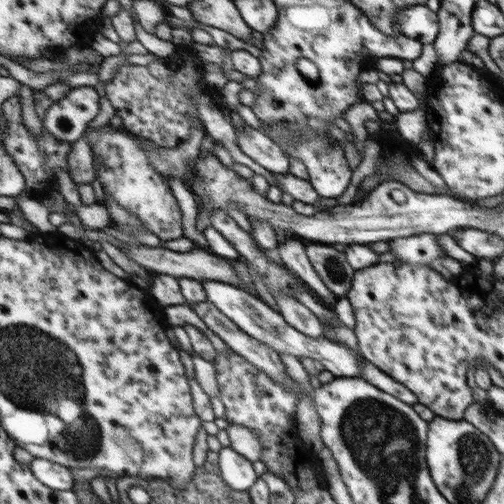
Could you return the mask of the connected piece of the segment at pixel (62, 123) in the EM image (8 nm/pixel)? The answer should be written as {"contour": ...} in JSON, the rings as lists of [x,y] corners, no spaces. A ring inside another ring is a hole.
{"contour":[[[94,87],[72,88],[48,108],[43,126],[56,139],[72,144],[84,136],[89,122],[99,116],[100,98]]]}

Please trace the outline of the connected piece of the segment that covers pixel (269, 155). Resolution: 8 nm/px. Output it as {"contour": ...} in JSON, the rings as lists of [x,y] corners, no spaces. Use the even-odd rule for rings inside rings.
{"contour":[[[246,125],[244,132],[236,132],[236,139],[242,152],[270,173],[290,173],[288,154],[282,152],[282,148],[262,132]]]}

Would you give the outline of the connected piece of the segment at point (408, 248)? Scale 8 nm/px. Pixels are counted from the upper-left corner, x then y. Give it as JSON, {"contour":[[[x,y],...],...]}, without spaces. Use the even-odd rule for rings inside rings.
{"contour":[[[416,234],[408,238],[394,238],[390,240],[389,251],[395,254],[396,261],[418,266],[438,264],[438,260],[446,255],[436,242],[436,234]]]}

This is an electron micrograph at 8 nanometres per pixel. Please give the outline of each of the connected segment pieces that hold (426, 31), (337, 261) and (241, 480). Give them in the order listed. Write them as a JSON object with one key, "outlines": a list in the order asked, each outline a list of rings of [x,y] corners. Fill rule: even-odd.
{"outlines":[[[[417,4],[407,6],[399,10],[398,23],[401,24],[401,32],[408,38],[416,39],[423,44],[433,44],[438,33],[437,12],[433,12],[426,5]]],[[[312,243],[306,249],[315,270],[328,288],[338,298],[344,296],[355,275],[355,270],[350,264],[344,262],[346,256],[332,248],[332,245],[322,243]]],[[[222,447],[219,452],[219,469],[222,471],[223,481],[234,490],[248,491],[256,482],[256,472],[239,451],[232,447]]]]}

